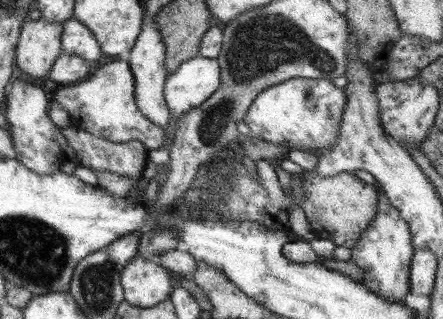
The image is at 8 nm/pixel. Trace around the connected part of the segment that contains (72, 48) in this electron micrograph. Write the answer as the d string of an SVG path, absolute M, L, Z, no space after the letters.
M70 18L64 21L61 37L62 49L70 55L98 61L102 57L100 44L96 41L94 34L80 21Z

